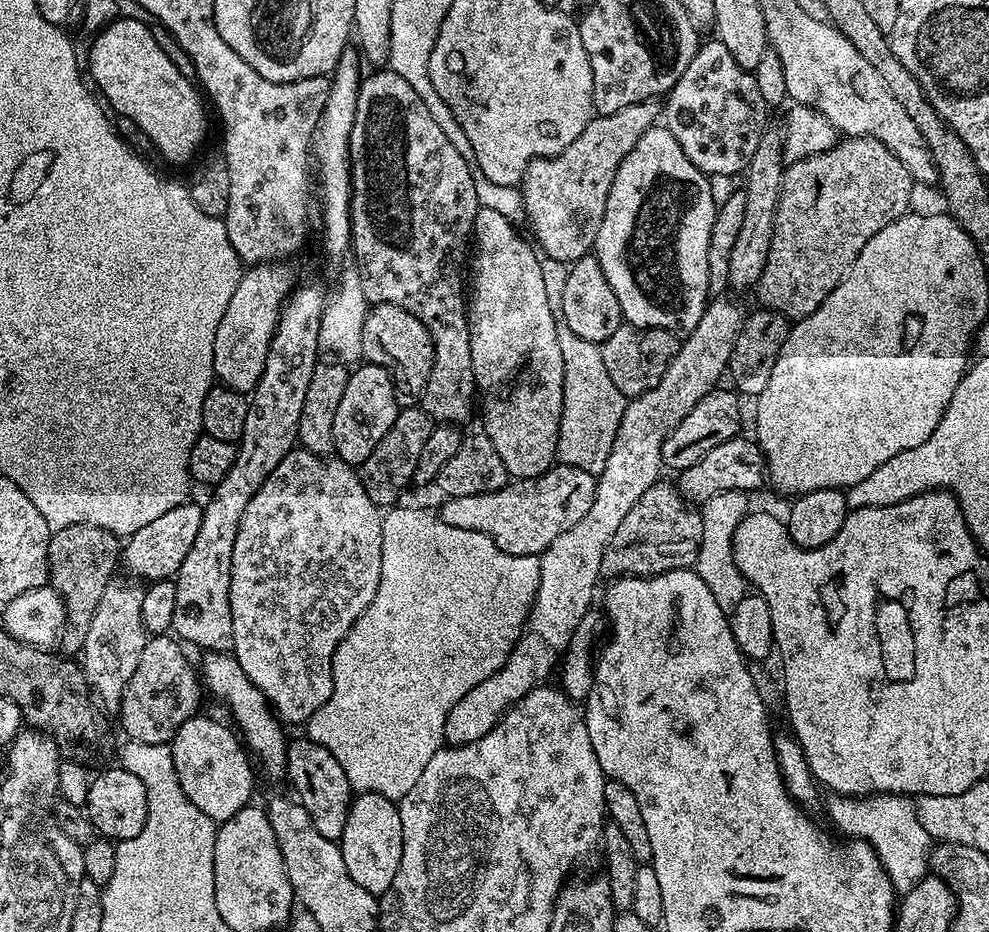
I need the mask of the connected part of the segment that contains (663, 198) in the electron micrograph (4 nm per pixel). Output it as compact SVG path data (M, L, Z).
M663 126L647 128L642 138L634 142L634 150L630 150L630 154L622 158L618 166L618 174L614 174L614 186L610 186L610 198L606 198L606 214L602 214L602 226L598 230L594 255L600 261L602 274L606 274L606 282L610 282L610 290L614 290L614 295L618 298L618 306L622 310L625 321L634 327L641 330L661 328L677 334L687 334L694 330L694 326L698 326L702 314L708 309L710 293L706 270L706 250L710 250L710 226L714 226L718 207L718 196L712 193L711 183L713 184L713 181L706 173L698 170L698 166L694 166L694 162L686 158L682 146L678 146L678 138L674 138L674 134L670 134L670 130Z

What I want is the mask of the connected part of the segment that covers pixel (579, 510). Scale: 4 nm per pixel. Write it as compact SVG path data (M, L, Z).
M557 463L543 472L535 480L513 479L503 484L498 490L486 494L466 494L465 496L449 496L438 508L438 514L450 526L458 526L462 530L474 530L490 537L506 554L515 556L539 556L558 538L558 534L566 534L570 526L574 526L594 506L597 477L581 468L571 468L569 464Z

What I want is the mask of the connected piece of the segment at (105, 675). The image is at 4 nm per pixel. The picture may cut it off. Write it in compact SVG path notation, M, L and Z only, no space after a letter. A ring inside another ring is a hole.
M123 579L106 586L98 602L98 610L94 610L94 618L90 618L90 630L86 630L82 653L82 667L89 689L93 697L101 705L104 703L112 714L119 713L120 700L141 661L146 641L146 629L142 622L144 588L131 579Z

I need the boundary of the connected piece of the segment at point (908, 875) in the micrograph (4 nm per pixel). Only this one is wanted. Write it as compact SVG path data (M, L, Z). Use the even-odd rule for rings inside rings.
M828 794L823 797L822 804L828 807L829 818L845 832L845 837L864 840L875 850L893 890L898 894L914 890L914 886L929 875L928 858L934 841L922 827L915 803L909 797L877 794L867 798L849 798Z

